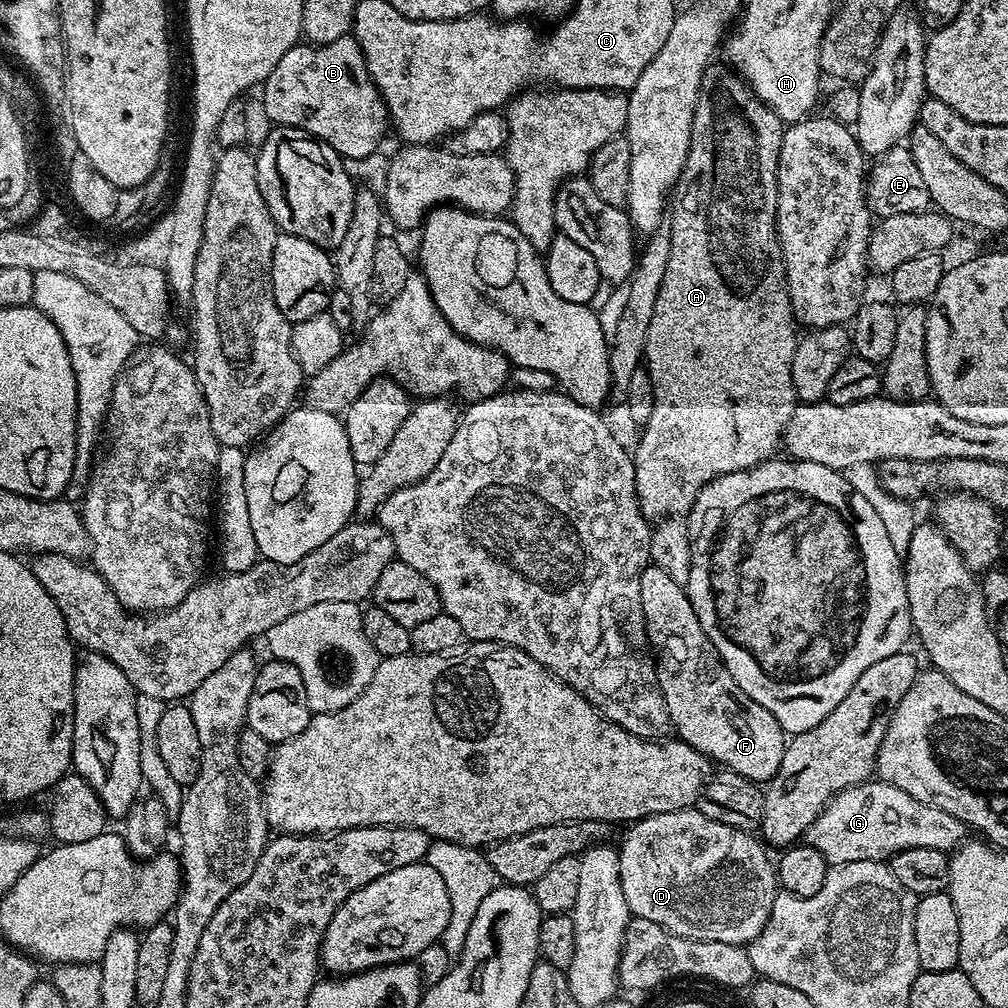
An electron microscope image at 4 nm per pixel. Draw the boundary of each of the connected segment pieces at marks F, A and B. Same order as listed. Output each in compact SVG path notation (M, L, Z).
M649 563L642 570L638 594L642 594L642 614L644 629L648 632L648 642L656 661L656 677L660 683L662 694L666 698L666 710L670 714L672 731L684 743L698 750L709 761L715 762L721 769L737 772L748 780L767 782L778 774L778 766L782 766L782 754L786 743L786 734L782 726L766 710L766 706L758 706L738 682L726 670L724 661L720 659L714 642L702 630L702 622L698 622L698 614L694 614L694 606L690 602L685 585L673 582L658 566Z
M709 63L708 69L704 72L704 77L700 83L700 93L698 94L698 102L696 103L696 113L694 114L694 122L692 123L692 133L690 134L690 150L686 154L686 166L680 175L680 182L674 189L674 204L676 200L676 209L671 209L670 220L670 262L666 262L666 274L662 278L662 290L658 290L658 302L654 302L654 318L650 318L650 334L646 334L646 346L644 347L643 363L650 374L650 382L654 390L654 414L650 414L650 422L643 425L640 436L640 445L634 448L634 463L636 466L636 493L638 494L638 502L642 514L649 522L659 522L669 518L684 518L692 511L694 502L698 498L698 494L702 490L702 486L706 486L714 478L725 476L726 474L734 474L741 472L747 468L758 466L763 460L771 460L777 455L778 449L781 447L784 431L790 422L790 418L794 414L797 406L796 391L794 390L794 382L792 381L792 363L794 362L794 350L798 343L798 321L792 315L792 300L788 296L788 283L784 281L784 259L782 258L782 250L780 249L780 239L776 233L776 207L778 206L778 162L780 161L780 151L782 150L782 138L786 127L785 121L781 120L778 114L774 114L767 108L765 104L756 95L753 94L751 86L741 78L731 67L725 66L723 63Z
M351 34L334 38L334 42L319 47L307 42L297 42L293 48L286 50L286 54L282 54L278 66L270 70L263 82L262 91L266 114L273 125L308 132L316 139L323 140L348 162L366 159L379 146L384 131L389 131L390 128L388 107L384 105L376 83L370 78L362 46L358 46L356 37Z

